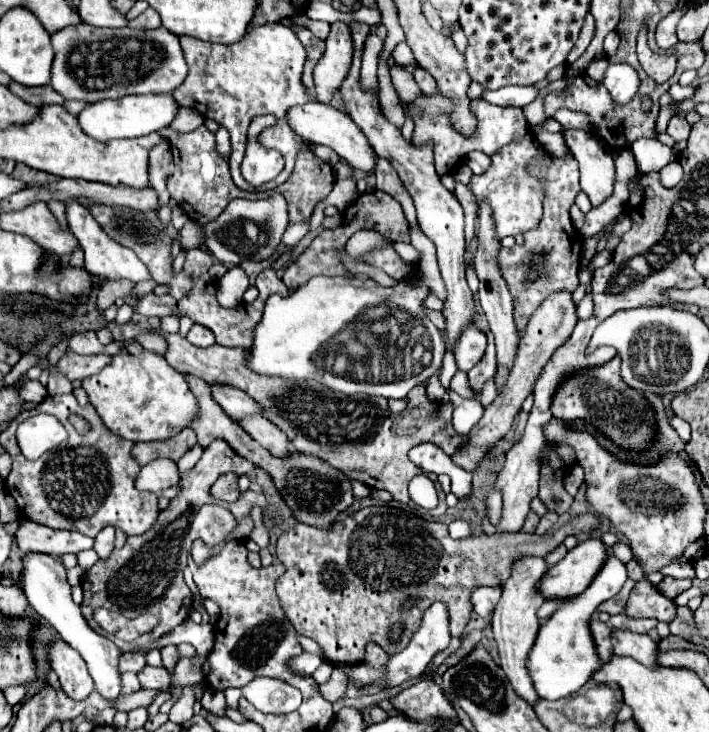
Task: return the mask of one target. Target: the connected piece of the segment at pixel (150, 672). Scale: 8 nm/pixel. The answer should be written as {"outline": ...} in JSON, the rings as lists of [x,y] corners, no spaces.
{"outline":[[[144,666],[138,672],[140,684],[146,684],[146,688],[158,688],[158,690],[168,690],[170,686],[170,674],[166,668],[154,668],[154,666]]]}

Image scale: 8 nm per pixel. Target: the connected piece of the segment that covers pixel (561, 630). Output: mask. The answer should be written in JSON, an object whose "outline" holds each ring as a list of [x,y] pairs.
{"outline":[[[610,554],[610,558],[606,560],[606,568],[602,568],[596,574],[594,582],[580,596],[562,604],[550,616],[550,620],[540,626],[536,644],[528,658],[530,676],[532,676],[534,688],[540,698],[546,698],[546,700],[568,698],[568,696],[576,694],[590,680],[590,674],[598,668],[600,662],[598,662],[598,656],[594,650],[592,634],[588,634],[588,620],[600,602],[604,602],[620,592],[626,578],[628,578],[626,566],[614,554]]]}

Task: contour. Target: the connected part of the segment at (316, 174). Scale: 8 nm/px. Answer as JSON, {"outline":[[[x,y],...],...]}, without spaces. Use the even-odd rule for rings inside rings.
{"outline":[[[306,144],[296,156],[296,168],[292,176],[274,191],[282,192],[288,200],[290,224],[304,222],[312,216],[314,206],[324,200],[336,182],[332,164],[320,160],[312,146]]]}

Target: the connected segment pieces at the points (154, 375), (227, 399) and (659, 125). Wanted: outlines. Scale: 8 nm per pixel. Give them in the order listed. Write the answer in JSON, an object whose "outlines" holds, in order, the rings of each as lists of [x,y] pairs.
{"outlines":[[[[122,340],[122,350],[112,356],[112,364],[108,364],[100,374],[84,378],[82,388],[100,414],[104,426],[108,426],[116,436],[132,442],[166,440],[190,426],[198,412],[196,398],[184,376],[176,372],[162,354],[142,348],[136,340]]],[[[212,386],[212,398],[222,406],[222,410],[236,420],[242,420],[246,416],[260,414],[264,416],[264,406],[258,404],[254,398],[250,398],[246,392],[240,392],[232,386]]],[[[671,105],[662,107],[660,109],[658,118],[656,120],[656,132],[657,136],[666,131],[670,118],[673,115],[673,107]]]]}

